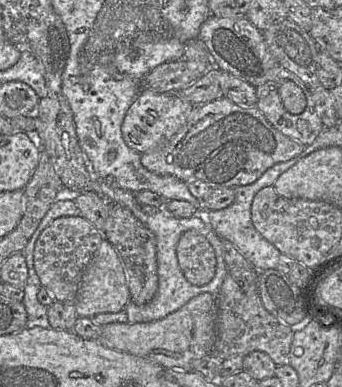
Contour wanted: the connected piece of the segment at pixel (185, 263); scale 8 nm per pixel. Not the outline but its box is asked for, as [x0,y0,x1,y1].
[177,230,216,286]

